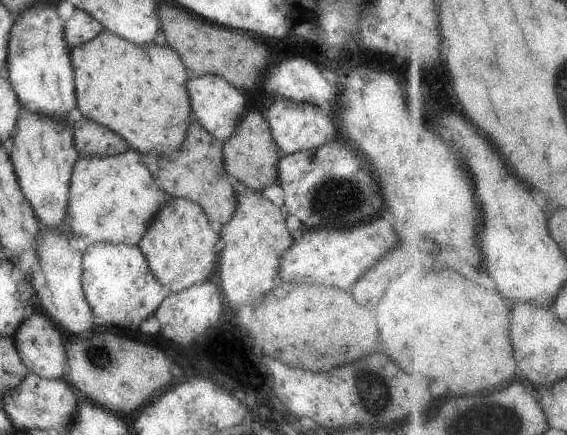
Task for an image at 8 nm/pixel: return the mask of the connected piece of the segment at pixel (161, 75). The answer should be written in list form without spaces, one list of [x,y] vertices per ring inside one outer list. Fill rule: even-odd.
[[[107,29],[93,40],[70,48],[73,64],[76,107],[85,118],[103,124],[111,132],[119,134],[131,149],[141,154],[151,152],[155,156],[171,156],[181,150],[187,138],[187,126],[191,122],[191,102],[187,92],[187,68],[171,46],[162,41],[153,44],[133,44]]]

